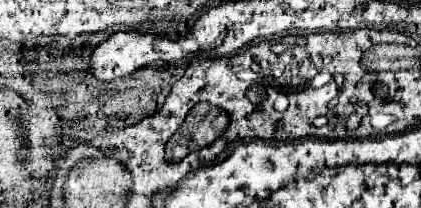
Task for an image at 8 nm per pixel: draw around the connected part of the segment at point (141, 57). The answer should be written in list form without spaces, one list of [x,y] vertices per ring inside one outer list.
[[[114,33],[106,41],[102,41],[92,57],[90,57],[90,69],[96,79],[100,81],[114,81],[118,77],[128,77],[134,71],[158,61],[166,59],[166,53],[170,51],[170,41],[168,39],[158,39],[152,35],[140,35],[140,33]]]

